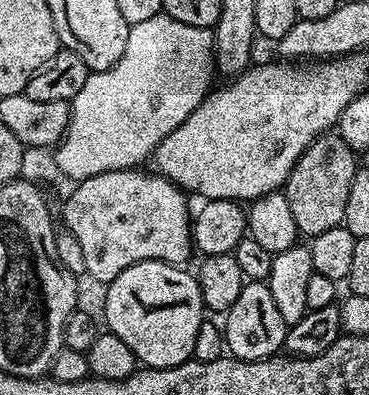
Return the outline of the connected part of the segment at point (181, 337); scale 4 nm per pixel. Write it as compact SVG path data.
M145 260L128 266L128 270L105 285L105 327L132 350L139 365L171 368L186 363L194 355L204 305L197 279L186 270L177 264L165 264L163 260Z

